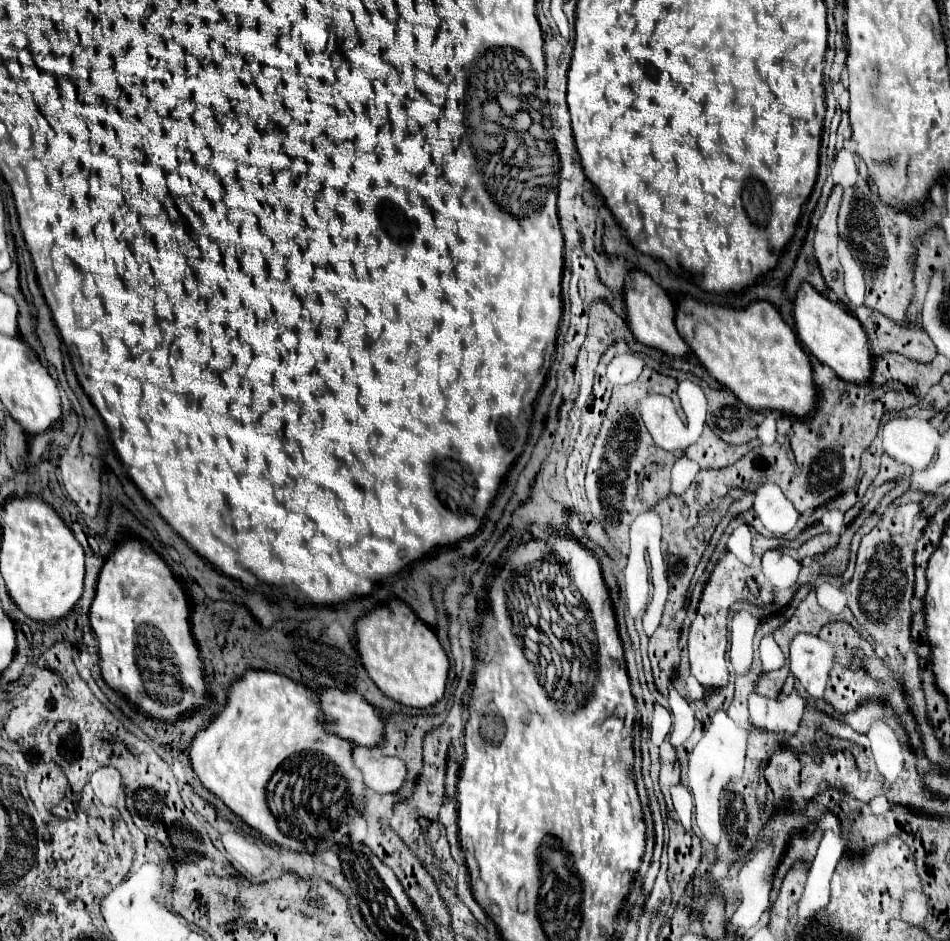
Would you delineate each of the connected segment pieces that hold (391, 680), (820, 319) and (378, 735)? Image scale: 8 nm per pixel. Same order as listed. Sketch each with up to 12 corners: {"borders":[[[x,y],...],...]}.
{"borders":[[[394,599],[358,621],[364,669],[386,697],[442,699],[450,661]],[[802,283],[798,339],[842,381],[870,381],[868,335],[850,311]],[[320,693],[326,731],[376,747],[378,711],[358,693]]]}

